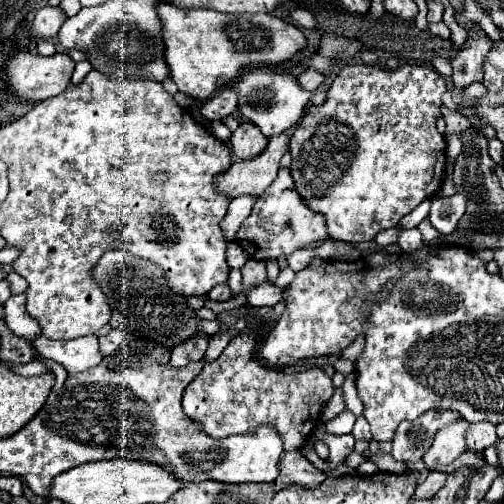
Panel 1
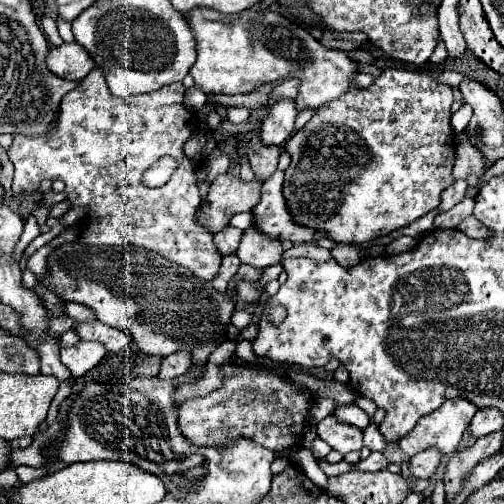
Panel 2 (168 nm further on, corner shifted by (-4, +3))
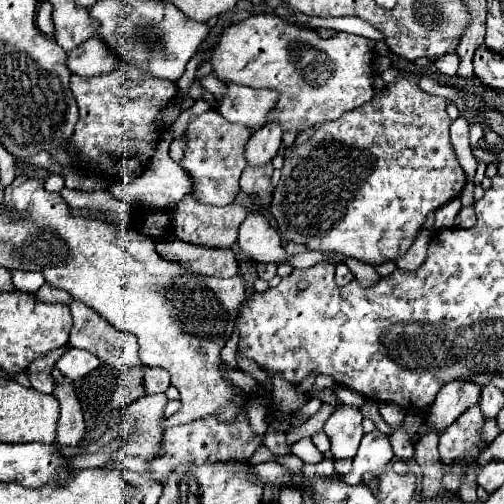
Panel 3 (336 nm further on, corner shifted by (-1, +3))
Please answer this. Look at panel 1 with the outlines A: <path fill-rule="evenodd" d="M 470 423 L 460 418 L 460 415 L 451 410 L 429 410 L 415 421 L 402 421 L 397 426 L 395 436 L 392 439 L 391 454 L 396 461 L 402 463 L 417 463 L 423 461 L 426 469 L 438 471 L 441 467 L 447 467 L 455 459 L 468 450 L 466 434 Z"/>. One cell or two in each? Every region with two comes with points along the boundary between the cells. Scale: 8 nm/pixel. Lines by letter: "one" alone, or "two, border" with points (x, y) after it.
A: two, border (460, 418), (449, 422), (434, 435), (431, 439), (430, 447), (422, 457), (422, 460)

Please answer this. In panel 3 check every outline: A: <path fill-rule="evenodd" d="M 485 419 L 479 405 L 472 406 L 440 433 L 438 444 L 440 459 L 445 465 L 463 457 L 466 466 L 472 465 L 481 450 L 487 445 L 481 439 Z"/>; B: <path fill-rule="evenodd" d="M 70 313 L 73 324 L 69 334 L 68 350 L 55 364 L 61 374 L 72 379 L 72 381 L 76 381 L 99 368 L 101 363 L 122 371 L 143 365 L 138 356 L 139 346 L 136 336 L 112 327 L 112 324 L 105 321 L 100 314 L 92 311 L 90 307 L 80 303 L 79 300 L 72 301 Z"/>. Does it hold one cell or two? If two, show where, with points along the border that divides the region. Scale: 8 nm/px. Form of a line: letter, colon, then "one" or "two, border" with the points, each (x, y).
A: one
B: two, border (69, 346), (92, 351), (101, 362)

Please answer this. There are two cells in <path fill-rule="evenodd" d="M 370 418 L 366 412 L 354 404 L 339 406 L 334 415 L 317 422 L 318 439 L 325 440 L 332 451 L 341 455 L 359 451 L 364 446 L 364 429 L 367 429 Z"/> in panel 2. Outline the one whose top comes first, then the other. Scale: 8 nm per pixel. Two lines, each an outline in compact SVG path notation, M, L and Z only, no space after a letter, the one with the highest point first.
M355 403L339 406L339 408L335 409L334 415L338 420L341 420L341 422L353 424L361 431L367 429L368 423L370 423L369 416L367 416L366 412L359 408Z
M335 415L319 420L316 432L318 439L325 440L332 451L338 451L341 455L359 451L364 446L363 431L353 424L341 422Z

